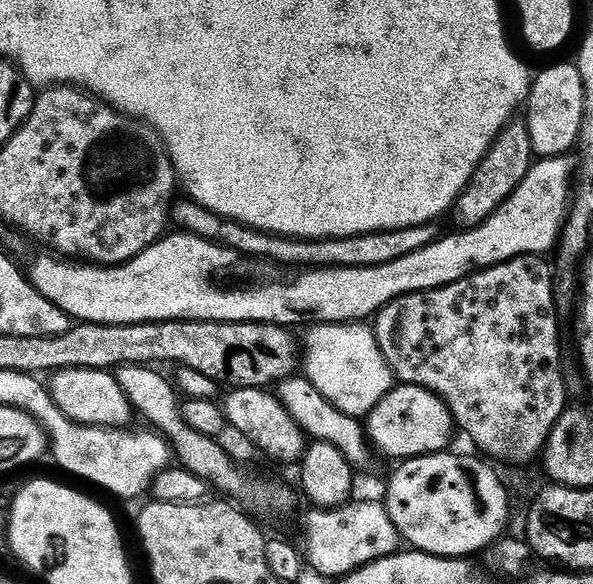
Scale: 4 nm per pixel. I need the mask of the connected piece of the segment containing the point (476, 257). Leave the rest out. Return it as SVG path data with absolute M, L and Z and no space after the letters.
M554 155L549 158L538 158L536 162L534 162L531 170L529 170L529 172L527 173L527 177L523 177L521 187L512 191L510 195L507 196L507 198L503 201L503 205L499 205L499 209L495 213L491 213L491 217L487 217L487 221L483 221L477 227L457 229L457 232L455 232L454 235L449 235L449 233L442 234L441 238L436 239L431 245L427 245L423 249L419 249L419 253L407 253L407 257L399 257L399 261L390 261L390 263L387 265L375 265L374 267L310 267L308 269L298 270L296 273L287 273L291 275L284 275L284 273L281 272L284 270L278 269L272 262L239 261L237 252L232 251L231 249L227 249L226 247L222 247L220 243L212 243L211 241L207 241L203 237L199 237L198 235L191 235L188 233L176 233L177 235L172 235L172 233L166 234L164 237L158 239L156 243L152 243L152 245L150 245L150 247L148 247L147 250L145 250L143 253L139 253L138 255L136 255L136 257L134 257L134 259L128 259L126 263L120 265L98 265L93 261L78 261L72 257L60 255L52 249L44 249L45 251L25 251L21 255L22 260L20 259L20 262L23 264L23 270L25 274L29 276L29 284L32 285L32 287L37 288L37 291L39 293L43 293L43 297L47 297L47 301L51 301L52 303L54 303L54 305L56 305L60 311L62 311L63 313L67 313L70 317L70 320L80 321L82 323L103 323L108 326L114 327L115 325L131 325L132 323L166 323L167 321L171 321L172 319L184 319L186 321L192 321L195 323L274 323L274 325L277 327L293 329L293 326L295 326L296 323L305 323L304 325L309 325L314 321L316 321L317 323L355 323L358 321L369 321L372 320L374 316L376 316L377 312L380 311L382 307L385 307L388 303L394 303L399 297L403 297L404 295L410 295L411 293L415 293L416 291L430 291L431 289L435 289L436 287L446 287L447 285L451 285L455 281L459 281L463 277L475 274L475 272L477 271L482 271L483 269L487 269L488 267L494 267L495 265L499 265L500 263L506 263L507 261L511 261L512 259L517 259L518 257L520 257L520 255L535 255L541 257L546 254L544 251L549 251L552 249L552 247L554 250L554 248L558 246L561 237L561 231L565 228L565 220L569 218L569 211L571 208L571 194L569 195L569 182L571 182L573 179L573 163L571 160L572 158L570 158L569 155Z

